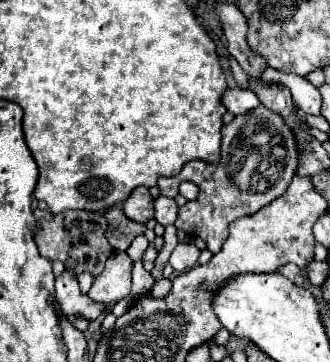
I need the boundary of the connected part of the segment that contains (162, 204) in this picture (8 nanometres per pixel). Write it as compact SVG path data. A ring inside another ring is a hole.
M160 196L154 200L154 218L156 222L160 222L162 226L170 226L176 222L178 218L178 204L174 198L166 198L166 196Z

